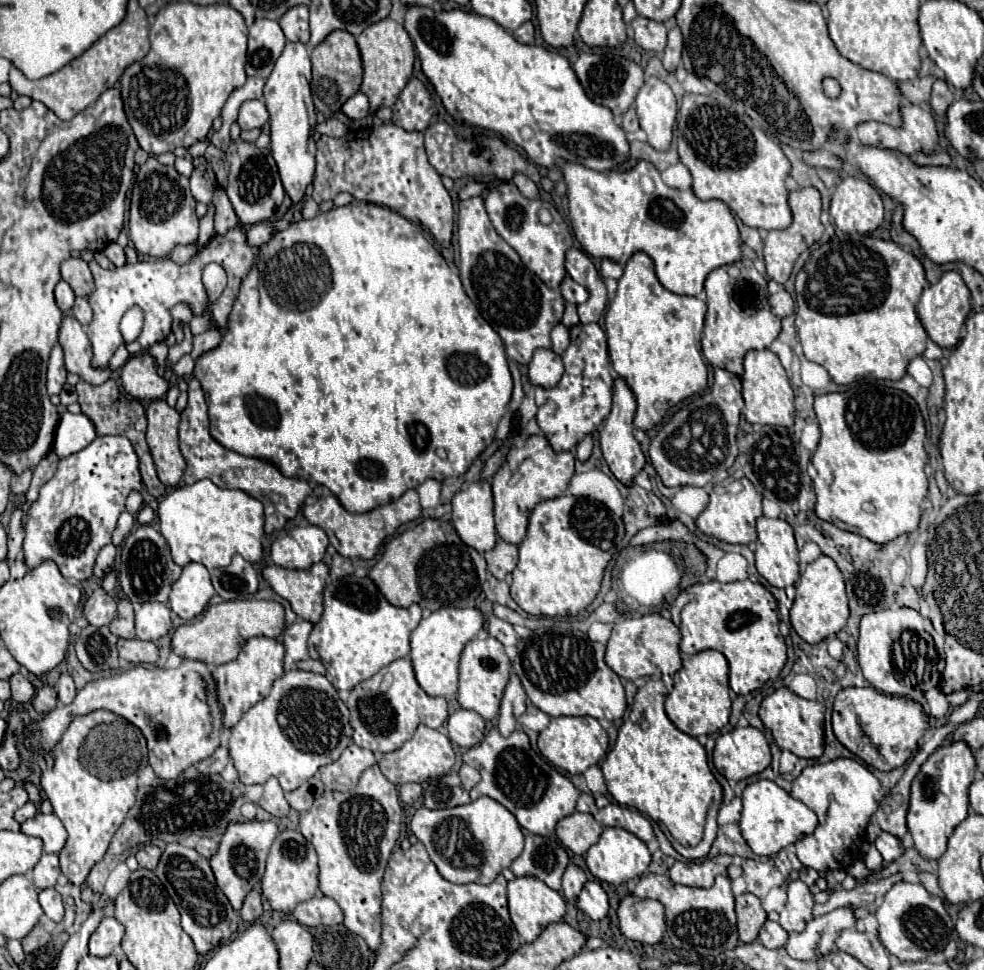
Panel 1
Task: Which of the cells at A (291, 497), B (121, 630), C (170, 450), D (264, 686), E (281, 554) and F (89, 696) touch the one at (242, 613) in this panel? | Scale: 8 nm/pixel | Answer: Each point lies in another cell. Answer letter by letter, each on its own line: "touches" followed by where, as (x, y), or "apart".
A: apart
B: apart
C: apart
D: touches (242, 646)
E: apart
F: touches (199, 660)

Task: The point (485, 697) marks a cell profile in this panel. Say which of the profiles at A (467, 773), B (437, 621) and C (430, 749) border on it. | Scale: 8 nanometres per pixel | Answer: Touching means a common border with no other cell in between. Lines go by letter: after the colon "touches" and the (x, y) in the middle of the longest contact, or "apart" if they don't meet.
A: apart
B: touches (459, 660)
C: apart

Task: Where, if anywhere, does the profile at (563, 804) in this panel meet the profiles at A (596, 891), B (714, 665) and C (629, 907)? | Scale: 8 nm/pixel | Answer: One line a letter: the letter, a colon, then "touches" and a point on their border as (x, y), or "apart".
A: apart
B: apart
C: apart

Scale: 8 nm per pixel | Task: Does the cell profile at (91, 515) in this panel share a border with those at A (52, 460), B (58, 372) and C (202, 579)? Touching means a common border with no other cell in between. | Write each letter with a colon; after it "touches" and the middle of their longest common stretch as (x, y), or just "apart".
A: touches (38, 493)
B: apart
C: apart

